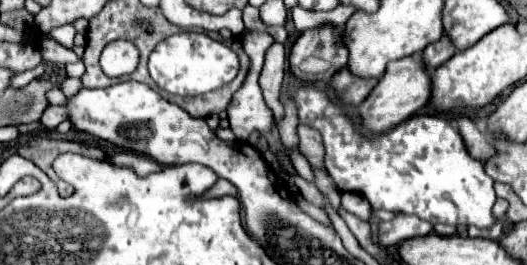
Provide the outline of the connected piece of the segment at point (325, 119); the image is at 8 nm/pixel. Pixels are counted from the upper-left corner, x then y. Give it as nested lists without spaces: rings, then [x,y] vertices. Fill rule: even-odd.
[[[301,84],[295,92],[299,122],[321,132],[325,158],[323,166],[341,192],[365,194],[373,210],[413,214],[431,224],[451,226],[495,226],[491,208],[495,190],[483,164],[469,156],[461,134],[441,116],[411,116],[391,132],[375,138],[361,136],[353,122],[335,106],[325,90]]]

